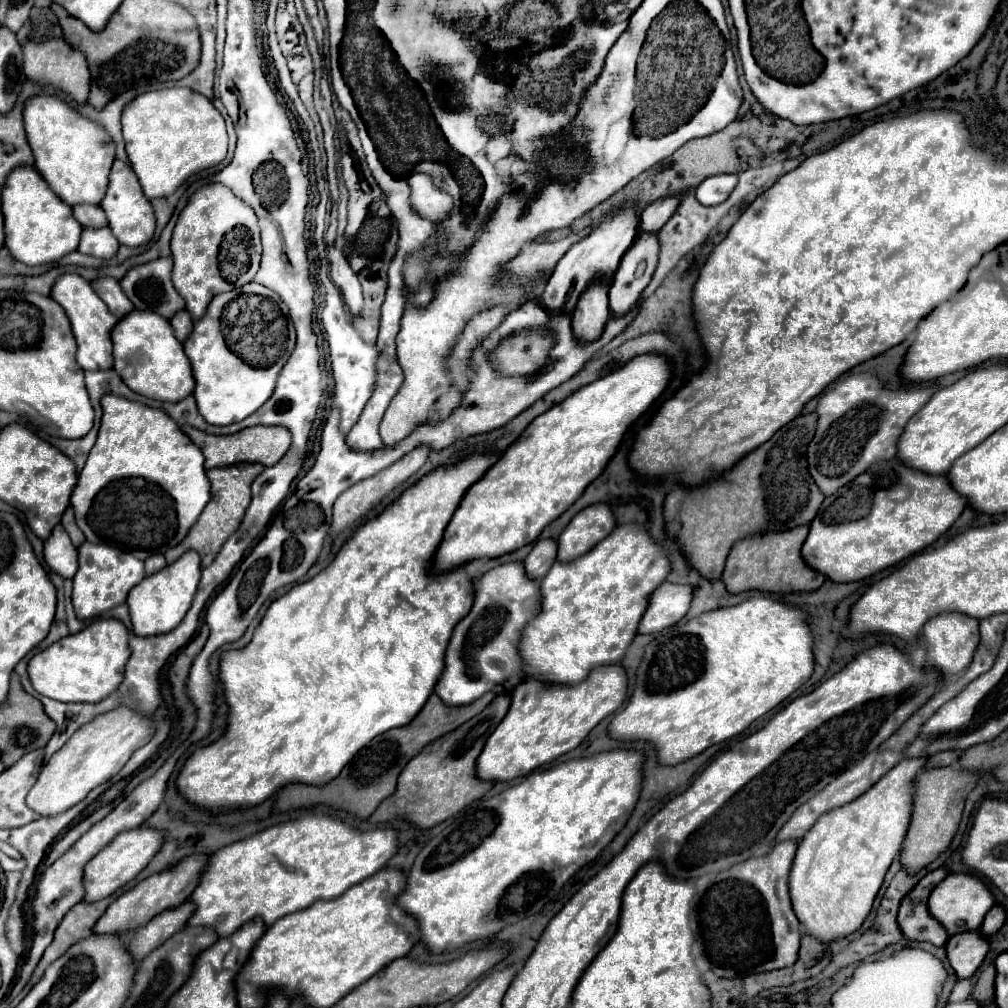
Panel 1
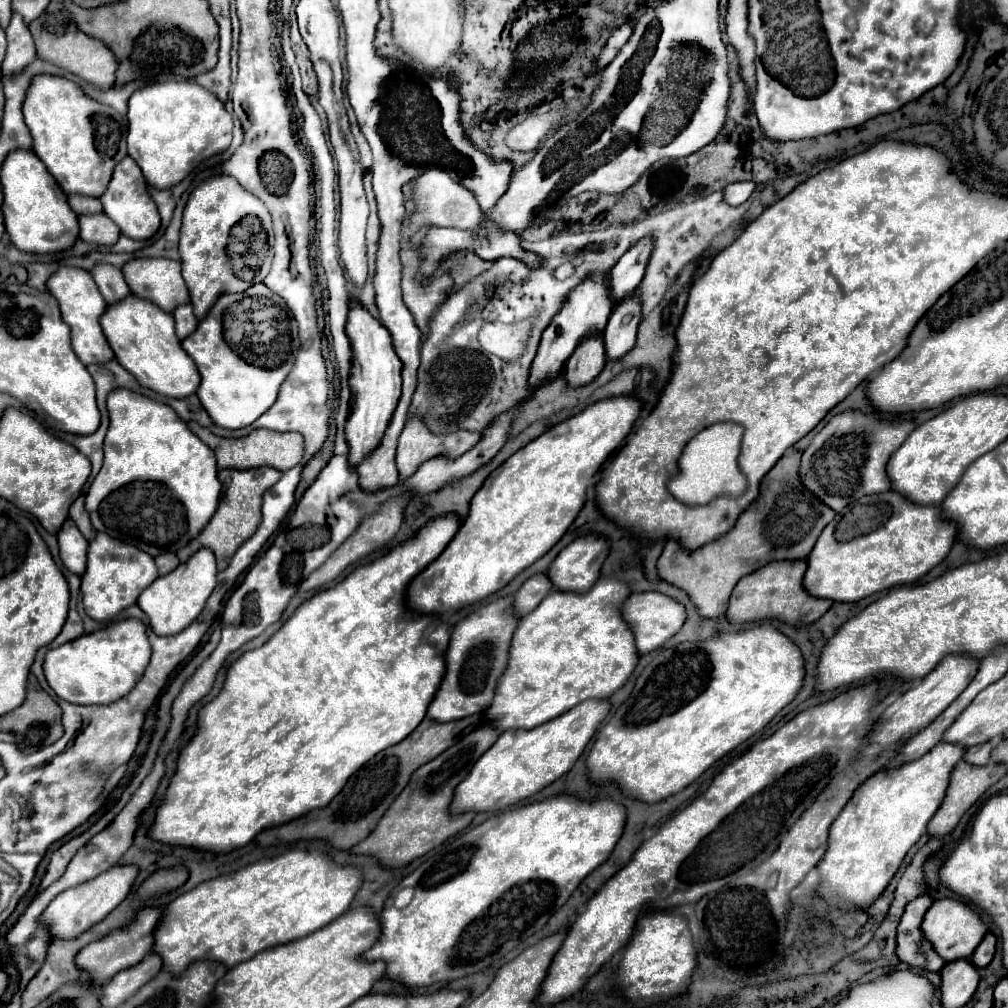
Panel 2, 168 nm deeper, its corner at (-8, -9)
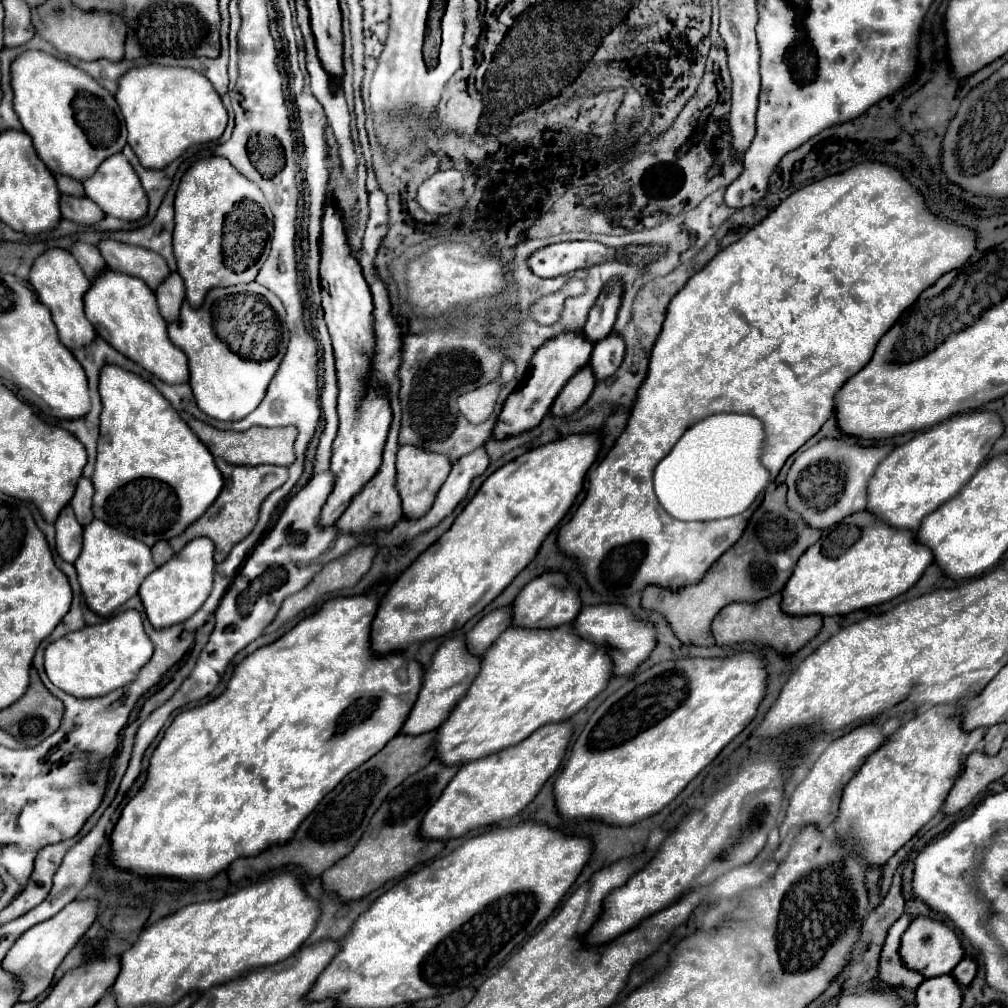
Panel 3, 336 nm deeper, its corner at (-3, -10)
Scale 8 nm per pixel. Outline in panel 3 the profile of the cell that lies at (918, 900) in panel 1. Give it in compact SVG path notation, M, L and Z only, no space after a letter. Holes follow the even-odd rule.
M901 916L891 928L889 936L885 940L883 952L881 952L881 964L879 964L879 978L889 986L907 986L917 988L925 978L919 972L913 972L911 968L905 968L899 948L901 948L901 936L907 930L907 924L911 922L911 916Z

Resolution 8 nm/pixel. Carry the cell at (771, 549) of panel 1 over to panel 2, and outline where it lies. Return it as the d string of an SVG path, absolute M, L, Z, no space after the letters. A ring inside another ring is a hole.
M802 559L798 563L774 561L754 573L750 573L748 577L742 577L732 591L726 619L736 625L752 623L752 621L760 621L760 619L778 619L778 621L794 625L794 627L812 625L816 619L820 619L830 609L832 601L810 597L802 587L804 573L806 573L806 561Z

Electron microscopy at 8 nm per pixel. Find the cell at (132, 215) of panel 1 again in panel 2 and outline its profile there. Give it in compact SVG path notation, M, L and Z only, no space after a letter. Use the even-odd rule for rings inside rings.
M128 155L114 167L112 179L110 179L106 191L102 193L100 201L102 201L104 213L130 239L150 239L158 231L158 227L160 227L160 215L158 215L158 209L156 209L154 199L148 193L144 175L142 175L140 167L136 165L136 161L132 157L128 157Z

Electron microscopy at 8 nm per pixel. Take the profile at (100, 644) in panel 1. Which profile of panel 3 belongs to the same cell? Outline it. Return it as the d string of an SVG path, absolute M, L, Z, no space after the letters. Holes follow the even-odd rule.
M125 610L103 624L85 626L51 642L45 648L45 672L65 694L77 698L97 698L131 684L151 654L153 644L143 630L141 614L137 610Z

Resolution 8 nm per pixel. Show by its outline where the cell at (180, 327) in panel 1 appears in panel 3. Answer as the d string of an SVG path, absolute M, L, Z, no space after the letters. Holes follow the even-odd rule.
M173 272L173 276L169 276L159 288L159 292L155 292L157 302L159 302L159 310L163 314L163 318L171 324L177 322L177 316L181 312L181 304L185 300L185 288L183 288L183 280L177 272Z

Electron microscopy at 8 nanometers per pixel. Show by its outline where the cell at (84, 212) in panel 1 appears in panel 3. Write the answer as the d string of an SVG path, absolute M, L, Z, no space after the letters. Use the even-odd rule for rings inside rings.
M57 176L57 186L59 186L61 194L67 194L67 196L85 196L83 184L73 180L73 178L69 178L69 176Z

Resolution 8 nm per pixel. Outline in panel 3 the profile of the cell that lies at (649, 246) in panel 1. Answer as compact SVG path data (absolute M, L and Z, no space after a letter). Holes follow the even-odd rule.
M613 330L605 340L595 342L589 366L593 368L593 374L597 380L603 380L607 376L611 376L623 360L625 354L625 340L621 340L621 336Z

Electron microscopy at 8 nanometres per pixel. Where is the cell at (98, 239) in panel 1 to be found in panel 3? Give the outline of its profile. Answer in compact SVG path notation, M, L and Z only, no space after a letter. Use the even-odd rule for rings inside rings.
M61 196L61 214L65 220L77 222L77 224L97 224L105 218L101 208L89 200L89 198L73 198L73 196Z

